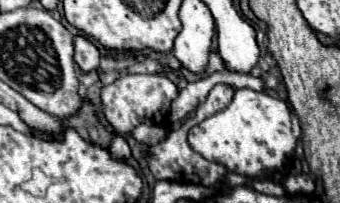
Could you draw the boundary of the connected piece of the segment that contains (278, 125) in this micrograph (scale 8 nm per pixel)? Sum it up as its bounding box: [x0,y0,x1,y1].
[188,88,298,182]

